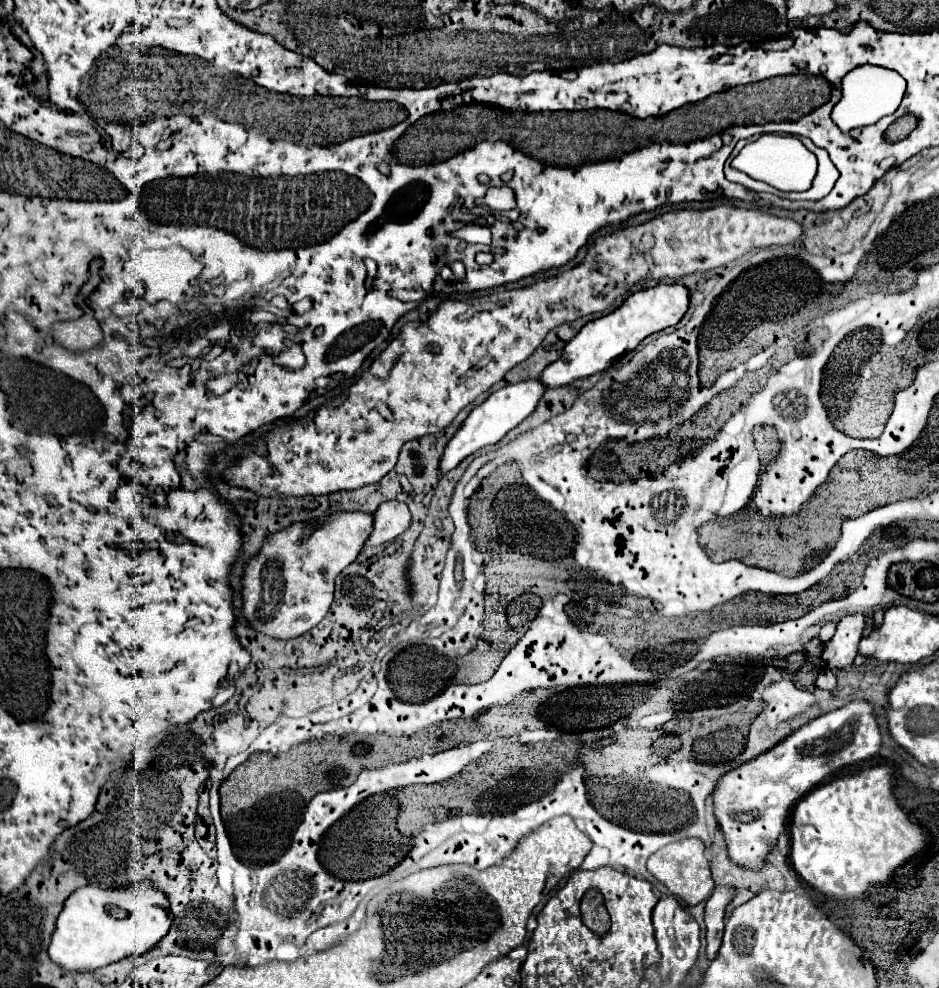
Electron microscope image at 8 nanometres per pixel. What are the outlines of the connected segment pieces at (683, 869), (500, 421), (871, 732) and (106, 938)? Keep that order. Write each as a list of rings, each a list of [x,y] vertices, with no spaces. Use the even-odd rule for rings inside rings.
[[[684,838],[660,848],[648,858],[648,872],[656,876],[676,898],[684,900],[688,906],[704,902],[714,890],[714,880],[710,876],[710,862],[706,858],[706,846],[700,838]]]
[[[526,380],[520,384],[508,384],[500,390],[496,390],[494,394],[490,394],[480,406],[472,408],[472,412],[466,416],[462,426],[456,430],[456,434],[452,436],[452,440],[444,448],[444,454],[440,458],[440,474],[454,470],[466,456],[474,454],[482,446],[496,444],[498,440],[502,440],[512,428],[516,428],[522,420],[526,420],[534,412],[544,390],[546,388],[540,384],[540,380]]]
[[[852,700],[792,732],[778,746],[728,770],[714,794],[716,820],[726,836],[730,858],[748,868],[760,868],[766,854],[776,846],[778,836],[786,830],[786,816],[796,800],[814,786],[826,782],[840,768],[872,758],[882,746],[882,734],[874,706],[868,700]]]
[[[136,884],[136,888],[124,892],[80,888],[66,900],[56,920],[48,956],[62,970],[90,972],[126,956],[144,954],[168,934],[172,918],[164,910],[164,904],[168,904],[166,896],[152,890],[148,884]]]

